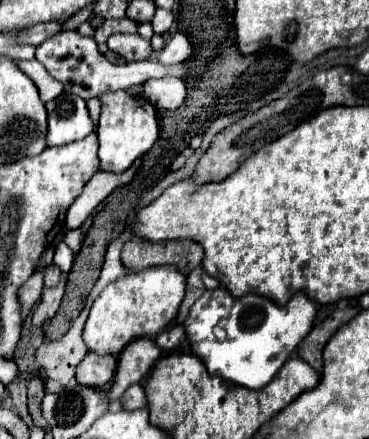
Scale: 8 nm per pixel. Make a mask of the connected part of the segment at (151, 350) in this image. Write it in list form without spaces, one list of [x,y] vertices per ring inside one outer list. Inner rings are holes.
[[[139,338],[131,342],[119,356],[117,374],[109,390],[109,402],[119,400],[131,384],[141,382],[151,372],[151,366],[157,362],[159,356],[161,350],[155,346],[151,338]]]

